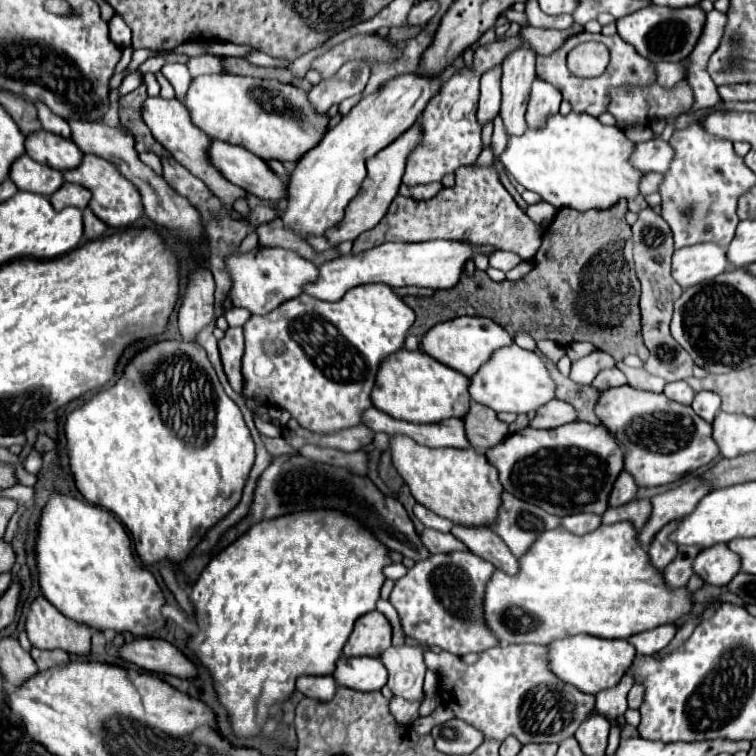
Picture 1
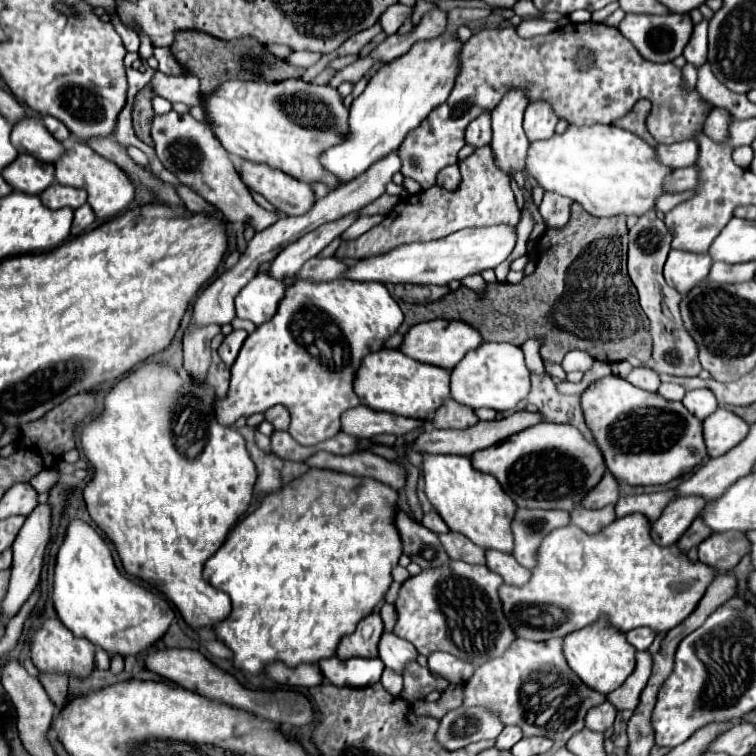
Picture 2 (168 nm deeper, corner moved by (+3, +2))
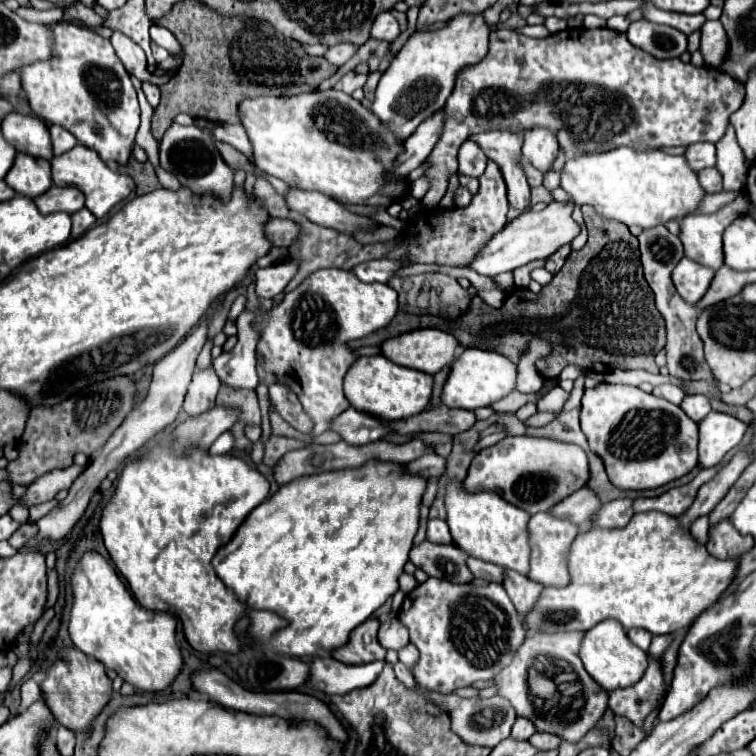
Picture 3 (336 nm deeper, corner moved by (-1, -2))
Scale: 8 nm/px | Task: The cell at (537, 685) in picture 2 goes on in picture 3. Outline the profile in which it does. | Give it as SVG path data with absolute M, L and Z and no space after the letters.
M572 631L570 635L528 633L512 663L494 677L498 695L512 703L518 717L530 719L536 731L558 735L570 743L578 743L608 709L608 693L590 679L578 659L582 635L584 631Z

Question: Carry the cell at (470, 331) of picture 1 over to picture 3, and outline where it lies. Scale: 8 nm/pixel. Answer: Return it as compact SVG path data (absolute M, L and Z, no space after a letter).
M416 329L384 341L382 355L402 367L434 375L456 361L456 349L460 347L460 341L446 331Z

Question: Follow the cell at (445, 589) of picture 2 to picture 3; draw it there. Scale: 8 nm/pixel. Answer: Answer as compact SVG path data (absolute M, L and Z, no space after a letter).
M430 577L404 599L398 617L410 631L410 643L420 651L414 679L438 693L450 693L474 681L490 681L510 663L526 637L522 619L502 583L486 579L452 583Z

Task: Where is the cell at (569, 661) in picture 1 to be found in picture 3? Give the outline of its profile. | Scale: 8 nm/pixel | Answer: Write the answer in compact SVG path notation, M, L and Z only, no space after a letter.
M606 619L586 631L578 655L584 663L584 669L604 691L614 691L614 687L632 687L642 679L648 667L646 653L638 651L638 647L634 647L634 643L626 639L624 627L620 623L614 623L614 619Z

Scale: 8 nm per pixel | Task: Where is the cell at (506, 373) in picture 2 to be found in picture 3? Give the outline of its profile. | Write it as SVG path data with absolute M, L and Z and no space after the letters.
M466 347L464 353L454 361L452 371L446 379L446 385L442 391L442 403L446 407L458 407L468 411L474 411L478 407L490 407L492 403L516 391L516 377L518 377L518 365L506 355L498 351Z

